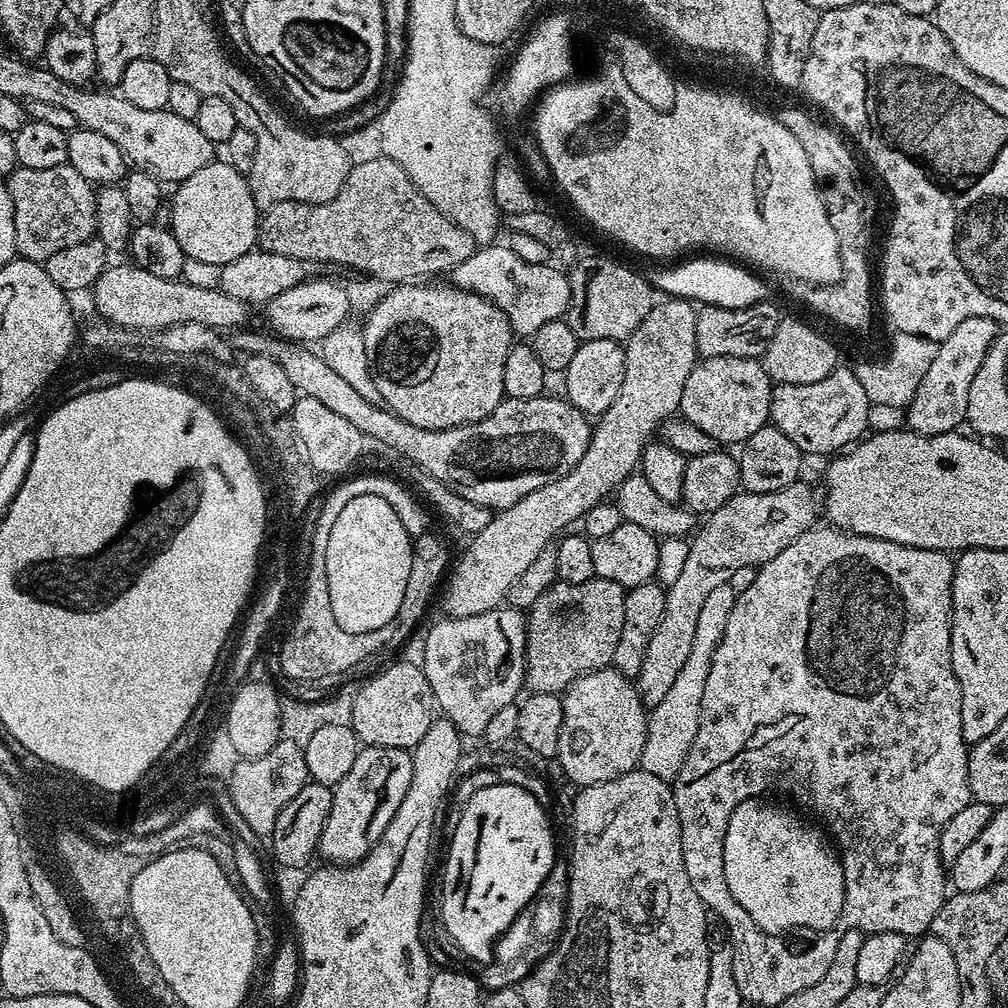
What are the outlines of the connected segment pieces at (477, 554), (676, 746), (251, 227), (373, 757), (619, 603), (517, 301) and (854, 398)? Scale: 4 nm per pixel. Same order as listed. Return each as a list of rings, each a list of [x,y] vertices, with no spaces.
[[[666,298],[663,299],[662,303],[660,301],[655,303],[649,314],[646,314],[646,318],[639,323],[639,326],[634,330],[634,334],[628,337],[625,341],[624,350],[624,370],[623,370],[623,380],[621,389],[618,390],[617,398],[614,398],[614,402],[610,404],[606,411],[604,411],[600,417],[595,421],[592,430],[592,441],[590,446],[586,450],[586,454],[582,458],[582,462],[578,462],[578,466],[574,466],[574,470],[570,470],[570,474],[566,474],[562,478],[558,478],[554,482],[550,482],[546,486],[538,486],[538,490],[530,490],[530,494],[526,494],[526,498],[518,498],[518,502],[514,502],[514,506],[509,508],[501,508],[499,511],[493,515],[492,520],[486,526],[486,530],[475,533],[471,537],[472,540],[468,544],[468,549],[460,556],[460,561],[453,563],[451,565],[450,571],[446,576],[446,583],[442,588],[442,596],[444,592],[444,608],[449,617],[455,618],[457,616],[473,616],[474,614],[482,614],[486,610],[494,610],[495,608],[501,607],[507,601],[508,591],[510,586],[514,586],[515,580],[518,579],[530,566],[530,562],[534,562],[534,558],[538,558],[538,554],[543,548],[549,547],[565,531],[564,528],[567,524],[572,524],[581,519],[586,510],[590,510],[590,506],[598,506],[599,504],[605,503],[615,493],[616,489],[619,488],[620,483],[630,475],[633,475],[637,471],[638,465],[640,463],[640,456],[644,453],[644,448],[653,439],[652,436],[657,435],[658,429],[663,425],[664,421],[673,419],[674,413],[679,411],[681,404],[683,387],[686,384],[686,380],[690,376],[690,370],[698,362],[697,353],[697,334],[695,333],[694,327],[697,326],[697,309],[695,305],[686,299],[673,299]]]
[[[729,583],[718,586],[718,590],[712,591],[706,597],[706,603],[698,613],[694,646],[691,647],[678,678],[674,678],[672,689],[662,697],[662,702],[658,702],[658,706],[654,706],[648,712],[646,746],[642,746],[639,771],[672,782],[675,781],[678,770],[682,770],[686,754],[690,754],[690,746],[694,746],[694,738],[698,734],[702,714],[702,694],[706,690],[710,662],[714,658],[714,650],[718,650],[718,642],[722,642],[722,634],[726,630],[726,622],[730,622],[730,610],[734,610],[736,598],[737,594]]]
[[[227,162],[202,166],[202,170],[181,180],[175,192],[176,197],[170,200],[170,230],[178,238],[185,257],[222,265],[253,251],[258,240],[258,209],[246,176],[234,166]]]
[[[361,747],[350,774],[338,782],[332,793],[330,818],[322,826],[319,855],[325,856],[332,866],[357,864],[367,852],[382,838],[390,818],[398,814],[406,790],[410,790],[412,777],[412,753],[407,748],[369,748]]]
[[[593,578],[577,584],[551,584],[527,613],[524,683],[529,693],[563,693],[578,678],[612,664],[626,615],[626,589],[618,582]]]
[[[493,242],[477,247],[470,258],[466,258],[466,262],[452,269],[450,279],[455,287],[491,300],[498,310],[502,310],[502,314],[506,314],[517,337],[530,338],[542,330],[546,322],[561,319],[572,301],[567,275],[552,267],[551,263],[522,262],[522,258],[518,258],[518,254],[514,254],[507,243]]]
[[[837,366],[822,382],[775,385],[768,419],[800,452],[828,458],[855,445],[868,432],[869,407],[866,390],[862,390],[855,371]]]

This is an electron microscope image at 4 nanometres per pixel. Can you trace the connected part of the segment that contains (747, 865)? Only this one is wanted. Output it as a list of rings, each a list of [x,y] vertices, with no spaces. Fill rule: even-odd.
[[[760,798],[747,800],[730,814],[724,843],[726,886],[730,894],[738,898],[738,906],[744,907],[759,928],[773,934],[788,934],[791,928],[813,928],[811,931],[819,934],[826,928],[837,927],[844,901],[844,875],[839,855],[823,831],[815,832],[786,809],[764,802]]]

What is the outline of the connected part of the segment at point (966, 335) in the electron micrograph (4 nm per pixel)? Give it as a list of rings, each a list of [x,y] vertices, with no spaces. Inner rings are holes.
[[[966,318],[966,322],[954,329],[950,338],[937,343],[934,362],[930,362],[926,378],[922,378],[906,409],[906,424],[911,431],[917,432],[919,436],[937,436],[957,431],[961,427],[959,424],[963,425],[967,421],[970,386],[997,335],[997,321],[990,318]]]

